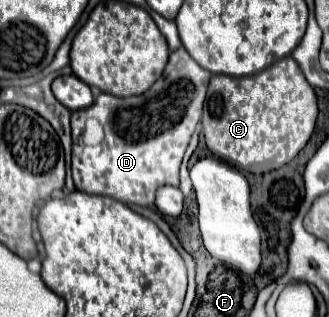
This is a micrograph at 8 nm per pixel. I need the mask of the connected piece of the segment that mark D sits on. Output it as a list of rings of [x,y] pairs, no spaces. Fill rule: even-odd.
[[[185,48],[171,52],[169,62],[165,66],[163,76],[147,90],[147,96],[129,96],[119,98],[111,94],[99,94],[89,108],[71,112],[71,132],[73,132],[73,182],[77,190],[87,194],[111,196],[125,204],[139,204],[139,206],[153,206],[155,190],[159,186],[171,184],[179,186],[179,166],[187,144],[195,132],[197,122],[201,120],[201,110],[205,102],[205,92],[209,84],[211,72],[203,70]],[[87,118],[97,118],[105,128],[105,140],[99,146],[85,146],[81,142],[81,134],[85,128]]]

